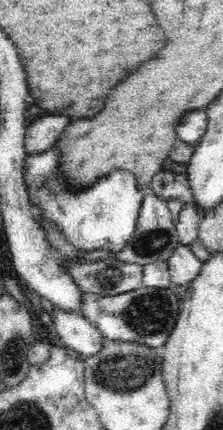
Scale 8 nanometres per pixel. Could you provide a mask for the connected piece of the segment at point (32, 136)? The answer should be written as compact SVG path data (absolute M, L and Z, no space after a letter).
M40 116L26 130L25 148L29 154L39 154L49 150L61 132L67 128L71 118L67 116Z

